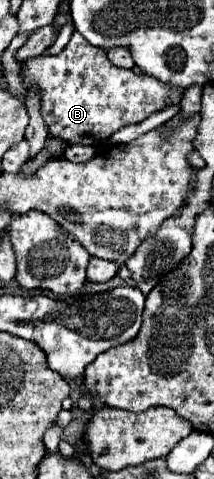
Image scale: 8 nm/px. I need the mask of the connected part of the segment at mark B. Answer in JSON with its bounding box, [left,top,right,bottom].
[22,31,184,145]

